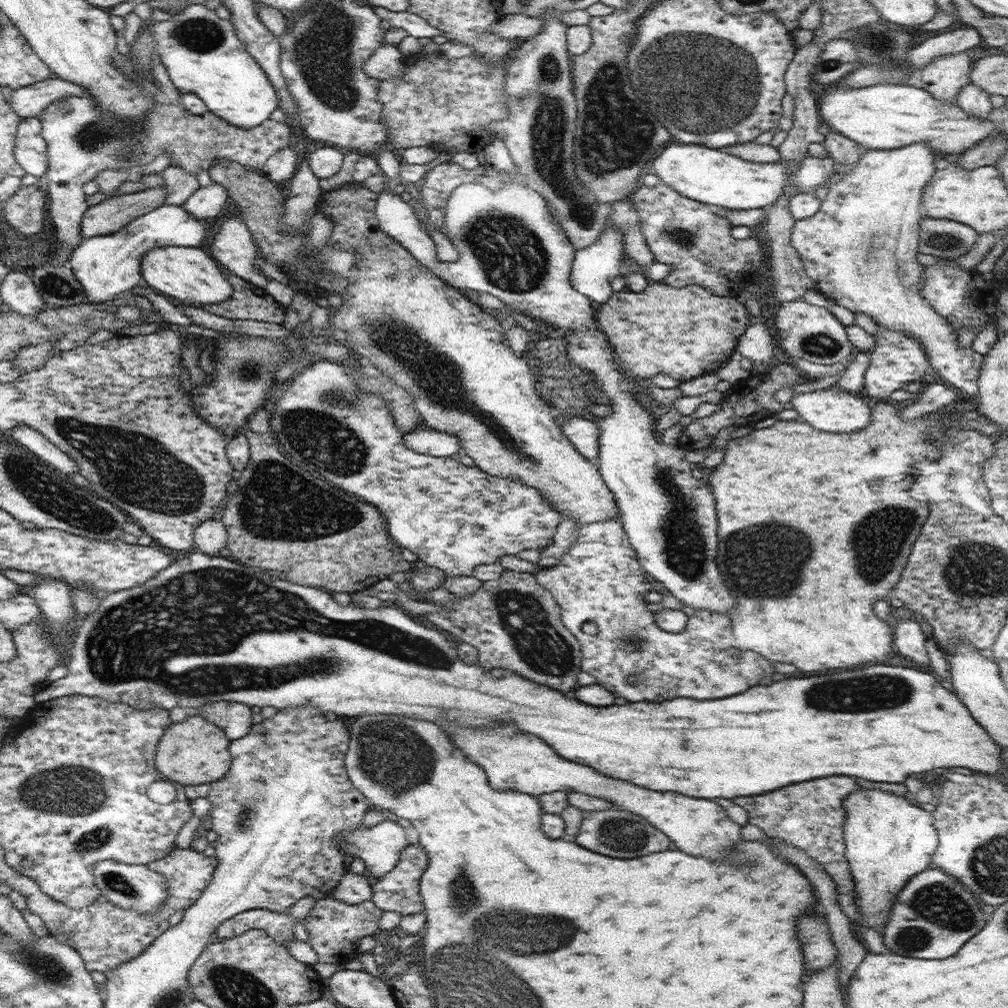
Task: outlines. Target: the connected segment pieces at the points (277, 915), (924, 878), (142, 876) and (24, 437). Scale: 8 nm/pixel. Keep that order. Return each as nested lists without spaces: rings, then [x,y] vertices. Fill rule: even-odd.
[[[308,895],[286,908],[284,912],[272,912],[266,908],[240,912],[224,920],[216,928],[215,938],[233,938],[248,930],[258,929],[266,931],[278,944],[286,945],[286,942],[294,940],[294,926],[305,920],[315,902],[316,899]]]
[[[931,865],[910,879],[894,898],[890,920],[881,929],[884,944],[900,956],[938,960],[954,956],[984,926],[984,914],[976,902],[980,904],[960,880]]]
[[[102,860],[94,866],[94,879],[96,879],[96,884],[100,890],[102,896],[108,898],[108,902],[120,908],[126,908],[128,910],[136,910],[143,914],[154,914],[158,908],[162,908],[162,904],[166,902],[168,898],[168,883],[166,877],[158,872],[154,872],[150,865],[141,864],[126,864],[120,861],[114,860]]]
[[[26,424],[16,426],[16,428],[13,429],[12,437],[30,449],[36,456],[45,460],[48,464],[54,466],[54,468],[64,472],[64,474],[72,476],[76,474],[76,472],[79,472],[80,467],[78,467],[78,463],[76,463],[70,455],[66,454],[66,452],[60,450],[58,446],[52,444],[52,442],[41,432],[38,432],[38,430],[34,430],[34,428],[26,426]]]

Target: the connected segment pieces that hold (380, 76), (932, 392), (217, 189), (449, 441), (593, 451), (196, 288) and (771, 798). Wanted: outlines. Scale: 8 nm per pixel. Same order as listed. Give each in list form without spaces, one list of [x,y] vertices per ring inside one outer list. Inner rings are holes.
[[[384,44],[365,63],[364,71],[377,80],[401,78],[405,74],[406,57],[394,45]]]
[[[933,382],[924,384],[920,390],[920,399],[907,406],[901,406],[900,417],[910,419],[928,415],[930,412],[936,412],[942,406],[949,406],[956,401],[956,392],[954,386],[946,382]]]
[[[212,184],[206,188],[199,188],[183,206],[196,218],[214,220],[221,215],[228,200],[227,191],[220,184]]]
[[[412,430],[404,435],[404,444],[416,452],[430,456],[451,456],[462,451],[460,440],[456,434],[440,432],[440,430]]]
[[[572,416],[566,422],[556,419],[556,423],[584,458],[592,460],[598,457],[600,429],[598,429],[597,419]]]
[[[160,246],[144,254],[141,262],[143,282],[155,288],[158,293],[172,296],[197,306],[198,304],[216,304],[232,296],[232,285],[222,274],[220,264],[200,247]]]
[[[824,776],[818,780],[808,780],[800,784],[788,784],[786,788],[778,788],[774,792],[766,792],[762,796],[736,796],[734,802],[742,806],[748,814],[747,824],[758,826],[770,840],[786,842],[800,850],[804,850],[814,862],[818,862],[832,882],[836,884],[838,902],[855,924],[860,922],[858,904],[854,902],[854,878],[852,878],[848,860],[845,854],[844,822],[846,808],[844,800],[852,792],[856,792],[858,780],[852,776]],[[796,798],[796,800],[794,800]]]

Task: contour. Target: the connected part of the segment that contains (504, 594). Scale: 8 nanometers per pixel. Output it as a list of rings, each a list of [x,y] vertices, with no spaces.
[[[505,569],[498,580],[482,581],[480,589],[470,597],[461,597],[460,601],[444,603],[446,612],[428,614],[428,620],[434,622],[442,632],[448,632],[460,642],[467,642],[478,649],[478,660],[484,672],[494,668],[510,670],[516,676],[532,680],[536,684],[548,686],[562,694],[571,694],[578,686],[578,674],[581,668],[581,644],[574,634],[562,622],[562,610],[540,584],[535,574]]]

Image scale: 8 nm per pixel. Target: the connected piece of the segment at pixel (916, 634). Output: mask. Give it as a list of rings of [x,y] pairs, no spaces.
[[[917,617],[898,621],[893,628],[893,644],[895,653],[912,658],[927,670],[930,669],[928,654],[924,647],[927,638],[920,627]]]

